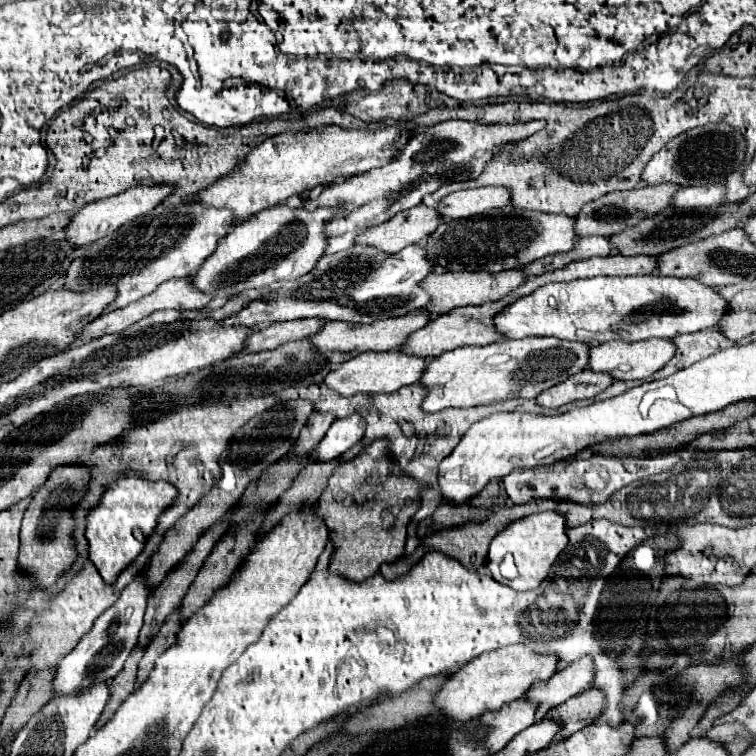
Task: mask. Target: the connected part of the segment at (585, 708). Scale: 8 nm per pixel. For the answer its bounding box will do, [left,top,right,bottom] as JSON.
[544,690,604,738]

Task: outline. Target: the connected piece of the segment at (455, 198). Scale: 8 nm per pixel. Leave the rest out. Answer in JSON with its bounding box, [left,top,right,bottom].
[436,186,510,220]

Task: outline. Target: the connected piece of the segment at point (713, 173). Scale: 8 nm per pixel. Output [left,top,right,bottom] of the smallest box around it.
[642,124,746,186]

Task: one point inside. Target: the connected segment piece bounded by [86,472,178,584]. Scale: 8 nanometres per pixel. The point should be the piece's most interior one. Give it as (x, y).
(118, 527)

